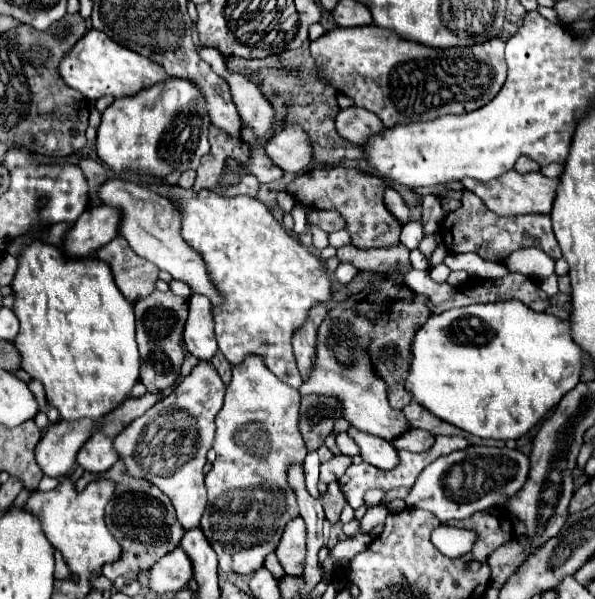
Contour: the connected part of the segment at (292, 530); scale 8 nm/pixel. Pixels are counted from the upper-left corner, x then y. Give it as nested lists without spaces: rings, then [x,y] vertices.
[[[295,517],[281,537],[281,543],[275,551],[285,575],[301,575],[305,559],[305,523],[301,517]]]

